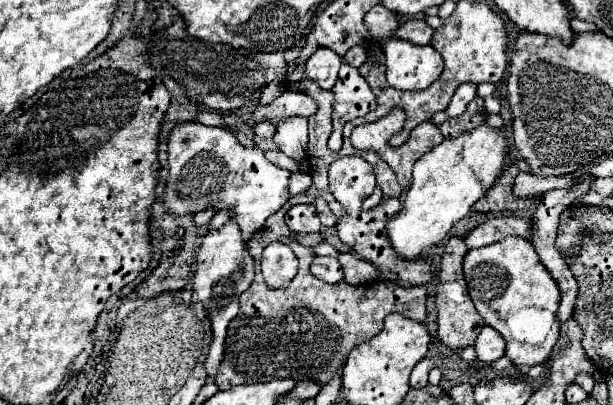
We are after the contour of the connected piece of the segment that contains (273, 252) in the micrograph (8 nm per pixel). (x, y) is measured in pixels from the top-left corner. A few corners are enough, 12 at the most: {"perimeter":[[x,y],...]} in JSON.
{"perimeter":[[289,245],[265,247],[261,273],[271,289],[295,277],[297,257]]}

